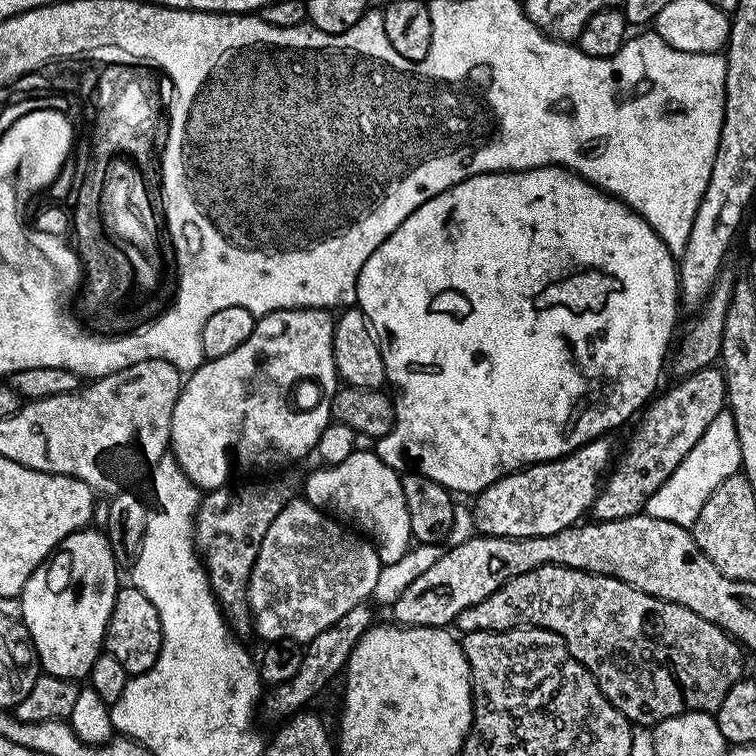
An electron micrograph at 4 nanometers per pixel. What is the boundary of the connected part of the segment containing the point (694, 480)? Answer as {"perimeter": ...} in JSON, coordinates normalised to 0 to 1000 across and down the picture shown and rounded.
{"perimeter":[[[959,542],[944,553],[918,593],[913,595],[907,606],[902,606],[901,615],[886,627],[884,636],[857,661],[856,681],[876,685],[881,690],[914,696],[921,692],[934,659],[939,659],[939,653],[944,653],[947,644],[960,638],[960,632],[972,630],[979,623],[976,569],[971,563],[967,545]]]}

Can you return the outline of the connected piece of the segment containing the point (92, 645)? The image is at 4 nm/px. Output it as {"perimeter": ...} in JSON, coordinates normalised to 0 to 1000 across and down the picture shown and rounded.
{"perimeter":[[[118,696],[91,706],[62,742],[45,754],[24,790],[26,815],[42,837],[42,853],[48,857],[52,882],[62,893],[102,902],[115,896],[118,882],[127,874],[130,860],[138,856],[138,828],[146,817],[148,791],[156,776],[156,769],[148,763],[151,742],[146,722],[136,702],[127,700],[126,704],[124,700]]]}

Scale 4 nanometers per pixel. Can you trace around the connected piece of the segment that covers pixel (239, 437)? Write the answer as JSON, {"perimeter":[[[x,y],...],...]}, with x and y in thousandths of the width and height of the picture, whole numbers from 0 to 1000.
{"perimeter":[[[380,407],[357,413],[340,422],[336,437],[315,463],[304,463],[304,468],[294,468],[294,474],[270,476],[258,492],[242,504],[238,525],[230,537],[228,554],[228,581],[225,583],[226,602],[231,603],[235,616],[254,634],[254,639],[266,648],[295,646],[303,639],[306,630],[316,624],[328,624],[332,619],[370,619],[374,614],[386,614],[402,602],[411,599],[418,591],[422,577],[439,556],[439,525],[444,522],[447,499],[442,484],[439,467],[439,431],[442,418],[433,407]]]}

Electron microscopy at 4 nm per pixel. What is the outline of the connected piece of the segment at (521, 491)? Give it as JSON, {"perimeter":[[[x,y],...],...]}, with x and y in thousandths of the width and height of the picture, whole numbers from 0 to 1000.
{"perimeter":[[[795,579],[761,593],[751,603],[721,614],[700,614],[667,630],[628,657],[623,668],[628,702],[636,709],[696,712],[749,701],[782,673],[811,608],[808,585]]]}

